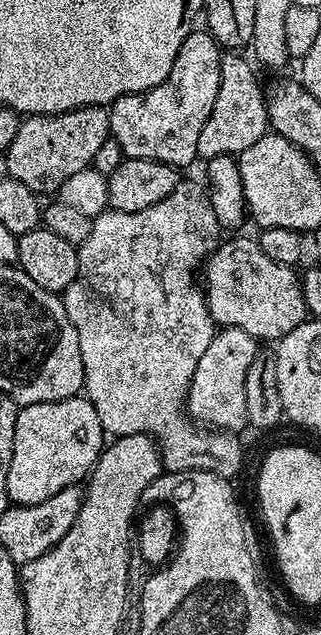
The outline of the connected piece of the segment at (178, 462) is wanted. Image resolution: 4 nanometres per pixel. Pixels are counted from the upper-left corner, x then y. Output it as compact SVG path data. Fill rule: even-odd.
M182 180L175 187L175 191L171 191L171 195L167 195L167 199L159 199L159 203L155 203L155 207L147 207L144 211L131 211L130 213L108 208L98 217L93 218L91 235L87 235L87 239L83 239L83 243L77 246L79 271L73 282L65 288L63 300L67 319L71 319L75 331L79 335L79 355L83 355L83 375L85 376L83 396L95 407L95 415L99 415L101 427L106 434L110 438L116 439L127 435L146 433L157 442L162 466L168 472L211 471L218 473L221 477L233 479L240 471L241 460L245 457L240 443L233 438L236 436L229 431L214 431L212 428L202 427L195 423L194 418L190 417L187 412L189 388L193 382L195 371L199 367L199 358L202 357L203 351L207 351L215 332L215 322L205 302L205 290L199 284L199 270L204 266L205 260L215 252L222 240L223 230L209 202L206 186Z

